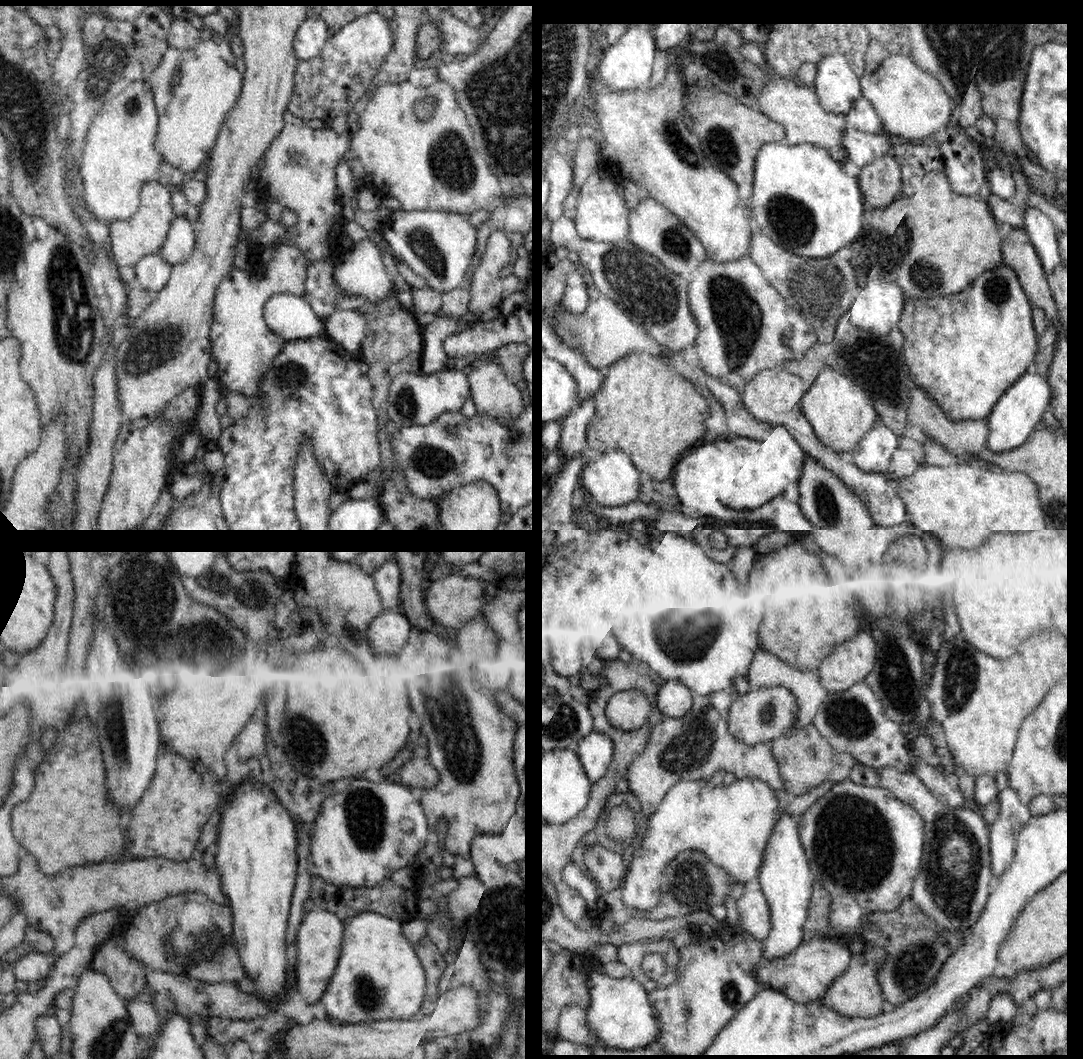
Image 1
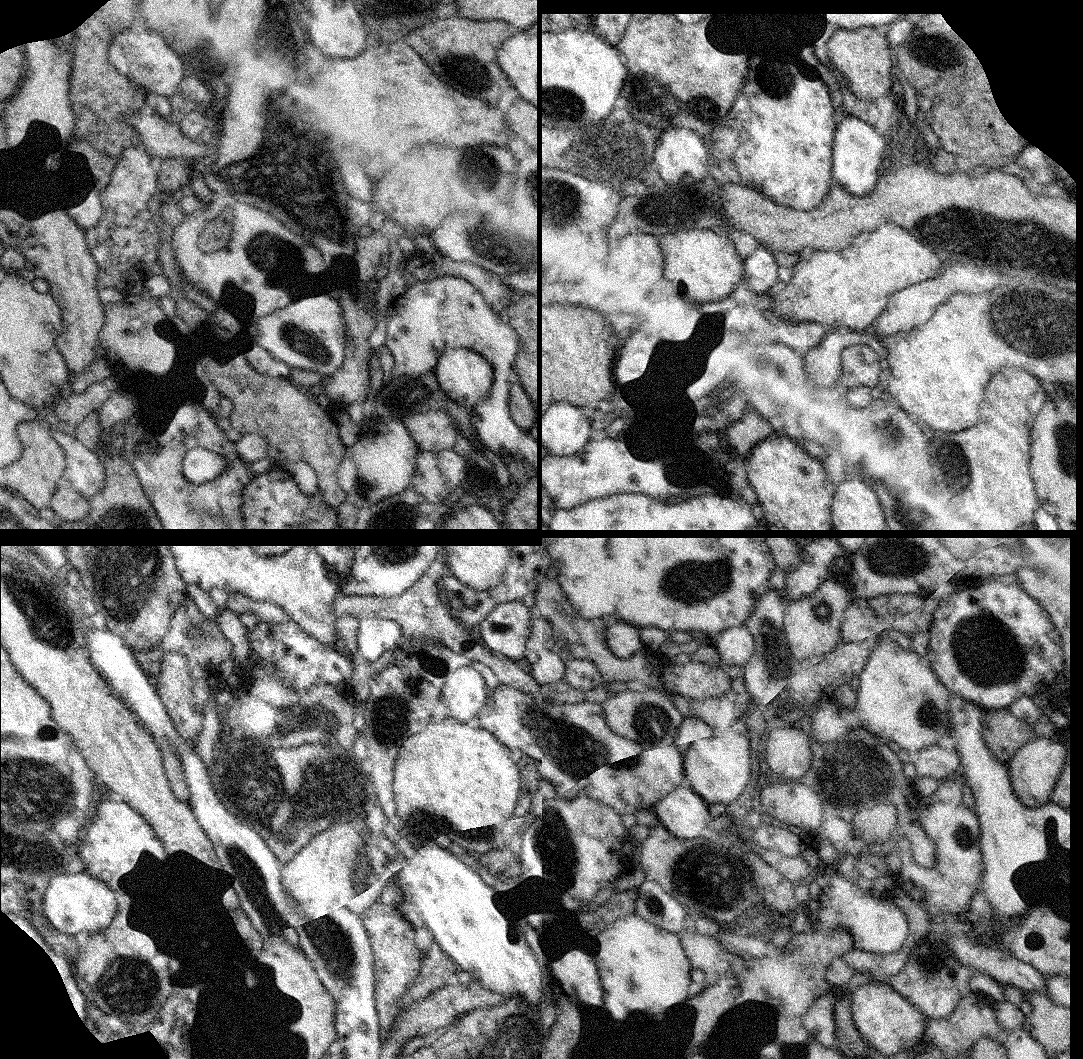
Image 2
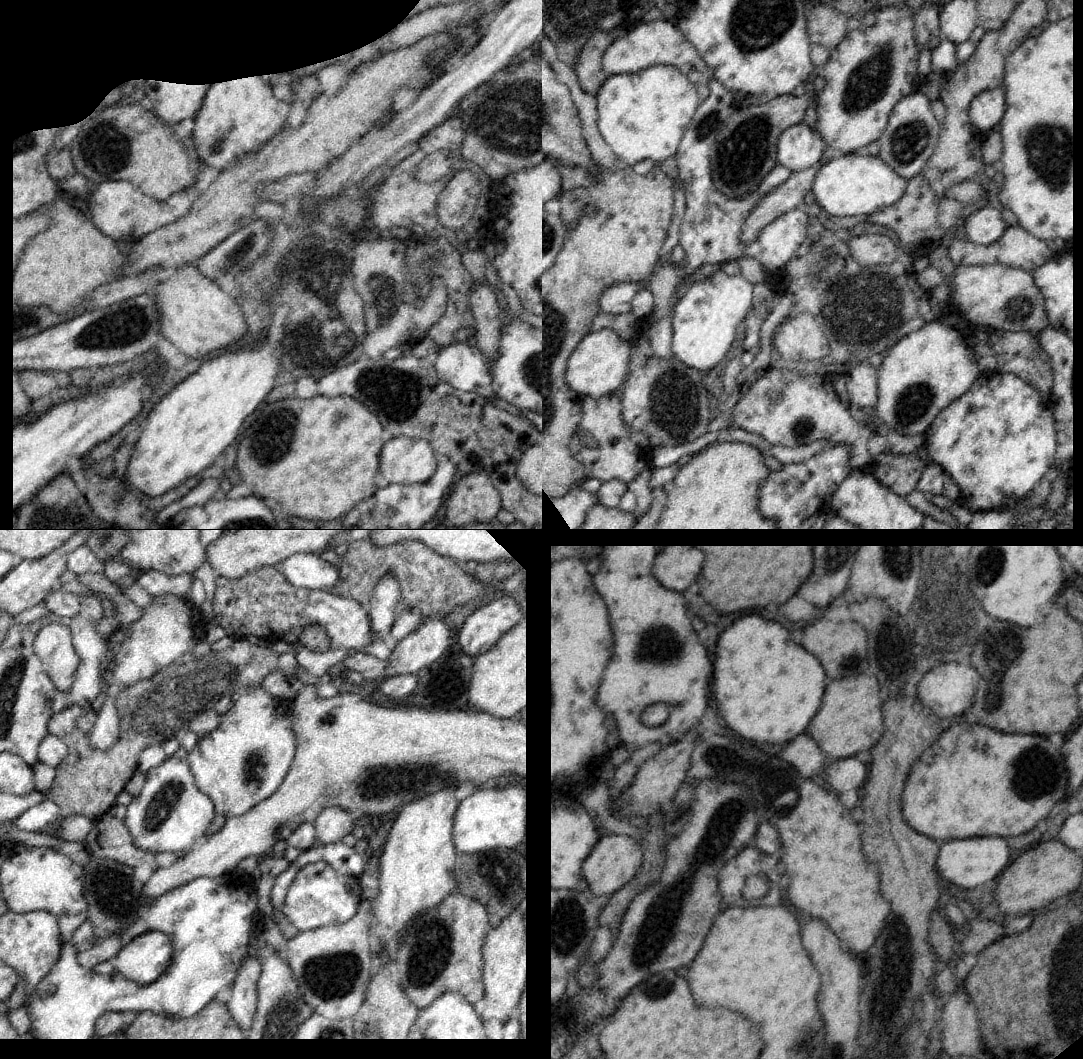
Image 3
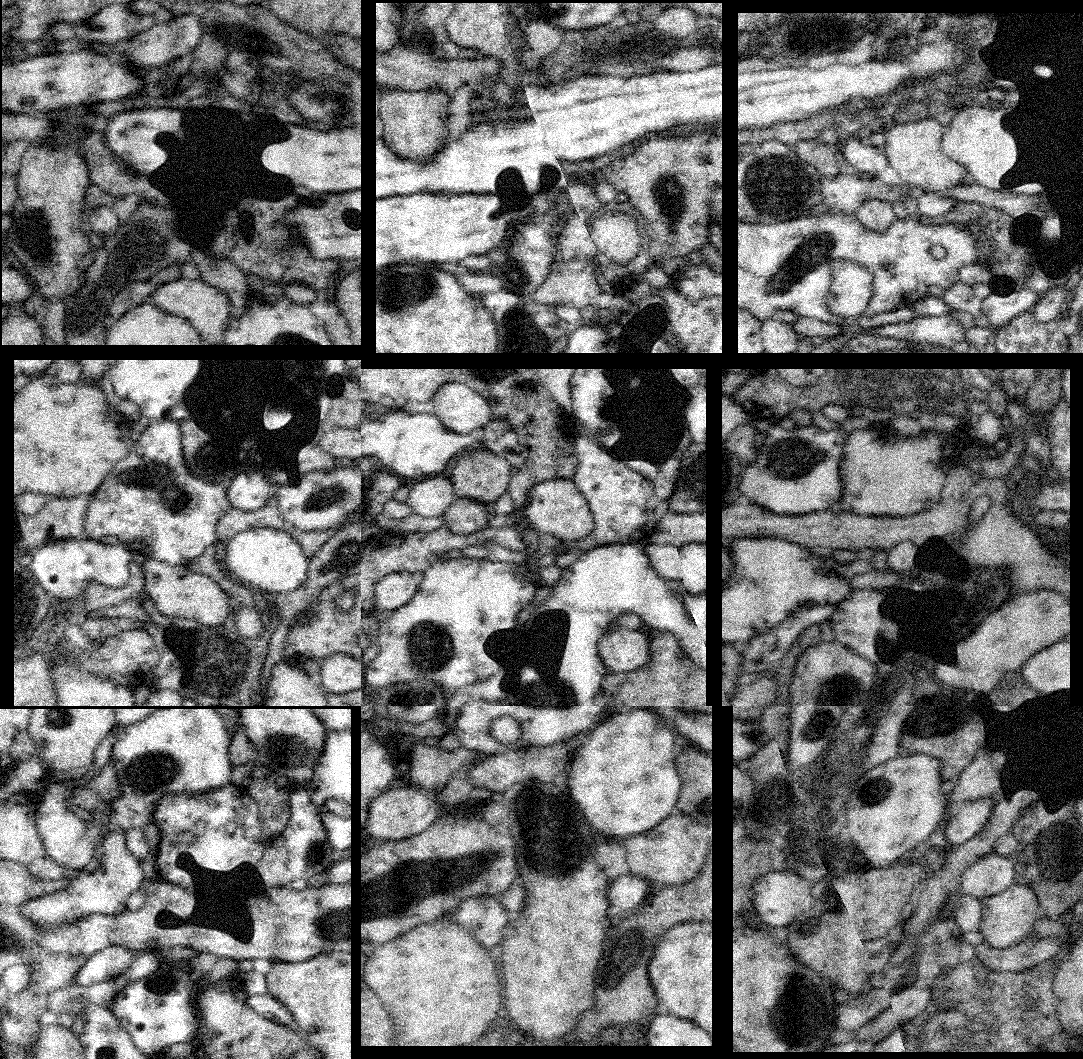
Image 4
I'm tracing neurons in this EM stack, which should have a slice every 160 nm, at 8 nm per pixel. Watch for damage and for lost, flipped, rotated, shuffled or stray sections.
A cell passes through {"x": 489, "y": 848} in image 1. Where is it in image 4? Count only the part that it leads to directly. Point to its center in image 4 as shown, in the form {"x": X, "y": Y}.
{"x": 249, "y": 491}

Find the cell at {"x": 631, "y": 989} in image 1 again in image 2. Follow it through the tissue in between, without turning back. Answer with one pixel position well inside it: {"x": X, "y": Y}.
{"x": 877, "y": 922}

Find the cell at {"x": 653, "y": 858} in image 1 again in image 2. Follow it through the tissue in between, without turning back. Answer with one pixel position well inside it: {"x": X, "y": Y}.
{"x": 900, "y": 697}

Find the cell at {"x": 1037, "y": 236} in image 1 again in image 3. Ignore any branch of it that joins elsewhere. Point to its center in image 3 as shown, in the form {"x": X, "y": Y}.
{"x": 1080, "y": 830}

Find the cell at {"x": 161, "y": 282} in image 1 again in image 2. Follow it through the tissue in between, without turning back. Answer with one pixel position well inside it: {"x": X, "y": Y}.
{"x": 68, "y": 503}

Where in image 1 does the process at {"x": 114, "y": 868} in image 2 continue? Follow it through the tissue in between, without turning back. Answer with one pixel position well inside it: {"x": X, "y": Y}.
{"x": 23, "y": 607}

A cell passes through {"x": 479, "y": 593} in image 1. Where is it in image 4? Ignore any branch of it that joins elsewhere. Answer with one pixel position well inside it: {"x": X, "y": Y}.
{"x": 483, "y": 477}

